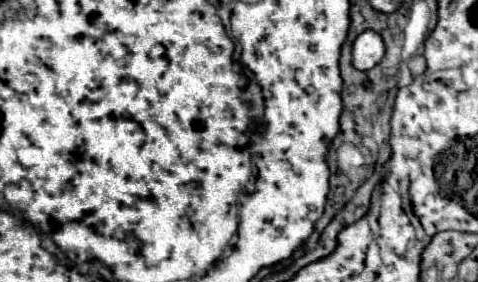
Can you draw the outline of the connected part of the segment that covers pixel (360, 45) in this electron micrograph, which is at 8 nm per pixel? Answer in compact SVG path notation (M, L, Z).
M365 30L353 42L353 66L357 70L371 70L385 54L383 40L377 32Z

